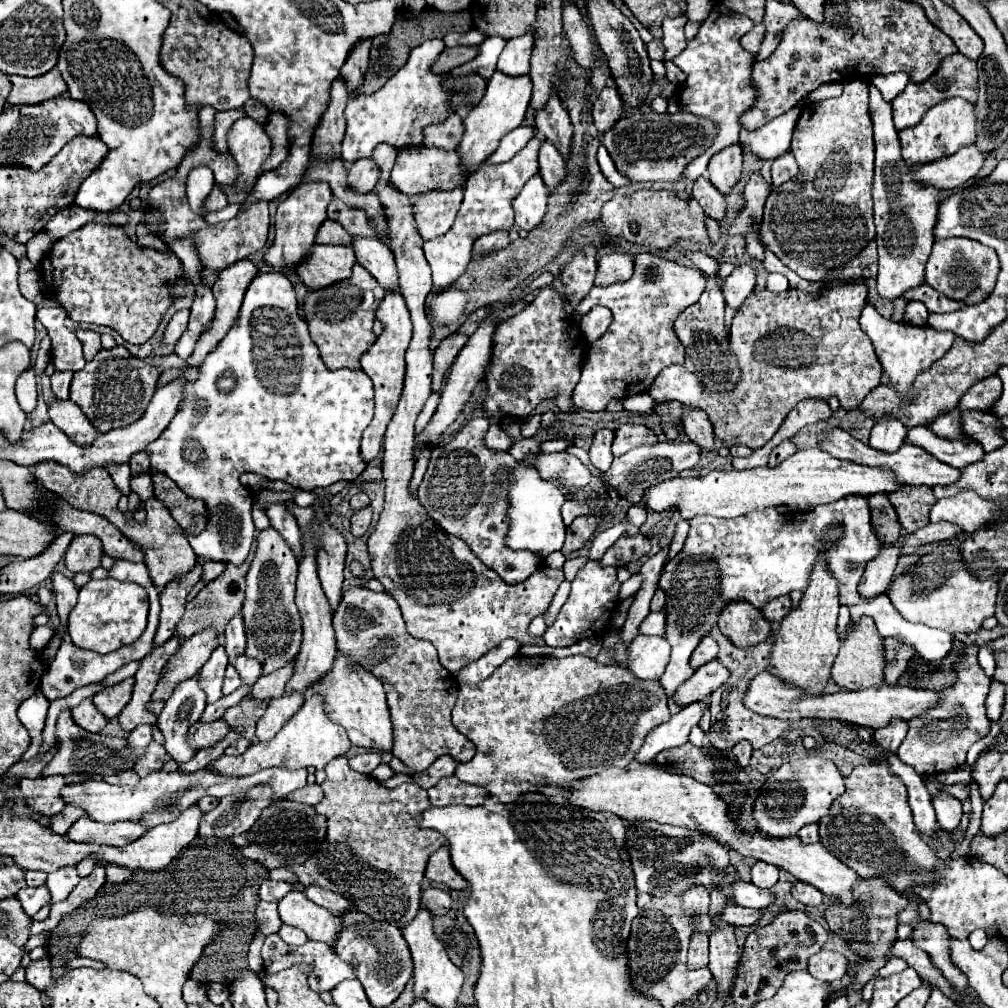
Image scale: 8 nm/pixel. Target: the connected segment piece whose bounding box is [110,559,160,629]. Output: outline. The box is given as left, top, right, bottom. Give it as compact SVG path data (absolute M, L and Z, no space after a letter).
M116 559L116 565L110 571L112 579L118 581L134 581L138 585L142 585L148 593L150 599L150 615L148 615L148 629L156 629L158 627L158 615L160 615L160 601L158 601L158 591L150 581L148 569L144 563L130 563L130 561L122 561Z

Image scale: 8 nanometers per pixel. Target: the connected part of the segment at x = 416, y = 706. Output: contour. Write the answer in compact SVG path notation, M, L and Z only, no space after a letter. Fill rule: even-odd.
M350 587L334 611L334 631L338 651L352 655L360 667L368 669L384 685L394 723L394 757L416 773L428 769L442 755L450 755L458 763L474 757L474 743L450 721L458 693L456 679L444 671L432 643L414 639L406 631L400 607L392 595Z

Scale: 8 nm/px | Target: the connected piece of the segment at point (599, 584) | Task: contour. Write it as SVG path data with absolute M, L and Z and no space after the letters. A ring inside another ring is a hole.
M588 561L572 581L572 591L564 607L560 609L558 621L550 625L544 633L544 643L548 647L568 647L590 637L602 637L610 624L616 603L620 601L620 582L616 567L600 567L598 561Z

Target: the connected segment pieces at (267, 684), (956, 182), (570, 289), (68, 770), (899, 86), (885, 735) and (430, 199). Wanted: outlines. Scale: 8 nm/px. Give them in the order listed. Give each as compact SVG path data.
M294 661L288 663L288 665L286 665L284 669L280 669L280 671L274 671L272 675L260 677L260 679L254 683L250 695L252 695L254 699L274 699L274 697L282 697L282 695L284 695L284 685L286 685L286 681L290 679L292 669L294 669Z
M974 145L962 147L958 153L950 157L914 169L916 183L924 183L924 187L932 185L936 189L960 187L980 171L986 157L988 153L980 153Z
M582 247L570 265L562 271L562 283L566 299L572 307L576 307L594 287L596 275L596 247Z
M62 711L56 723L56 741L58 741L58 751L52 757L52 761L44 767L44 771L40 773L40 777L50 777L50 775L88 775L88 777L104 777L104 775L118 775L122 771L128 771L134 767L136 759L140 759L140 755L144 755L146 749L140 751L132 751L126 743L126 739L120 737L106 737L102 733L88 733L82 727L78 727L72 717L70 711Z
M890 73L890 75L874 75L874 85L880 89L882 97L886 101L892 101L898 93L904 91L908 85L908 75L906 73Z
M896 719L896 721L892 721L888 727L878 729L878 731L874 733L874 739L878 741L880 747L896 753L898 747L900 747L900 743L902 743L904 737L906 737L906 731L908 731L908 723Z
M462 189L430 191L418 197L414 217L424 241L448 233L462 203Z

